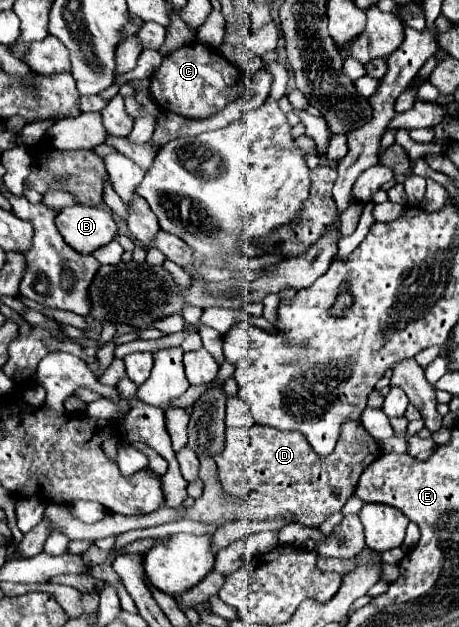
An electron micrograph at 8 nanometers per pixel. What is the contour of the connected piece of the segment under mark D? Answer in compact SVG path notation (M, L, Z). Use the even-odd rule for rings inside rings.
M360 420L342 424L338 444L328 458L320 458L300 432L280 432L270 426L254 424L250 428L226 428L224 450L214 456L214 462L218 466L218 482L222 484L222 490L228 496L236 496L246 502L246 506L250 508L250 522L270 520L290 512L294 516L294 522L308 528L318 528L330 514L342 510L346 500L354 494L360 474L370 462L380 458L380 452L382 450L378 442L370 436Z

